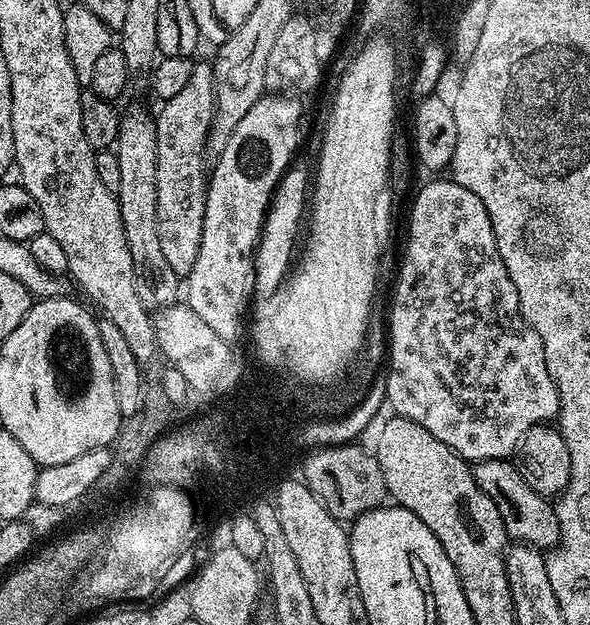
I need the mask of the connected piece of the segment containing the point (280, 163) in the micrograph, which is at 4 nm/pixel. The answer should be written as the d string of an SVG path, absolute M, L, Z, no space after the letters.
M270 92L256 104L252 104L252 108L248 108L248 113L244 115L244 120L236 124L236 132L232 132L228 144L224 144L224 152L217 155L215 162L218 163L215 166L213 163L208 174L204 228L200 236L199 251L196 252L196 262L192 264L192 272L184 278L184 302L192 308L192 312L196 312L196 316L200 316L200 320L204 320L204 324L208 324L208 328L212 328L212 332L216 332L216 336L227 340L234 340L238 329L241 326L243 329L248 307L255 297L254 257L264 229L266 211L274 187L286 173L296 154L294 149L298 146L298 121L302 118L302 106L292 97L294 96L286 92Z

